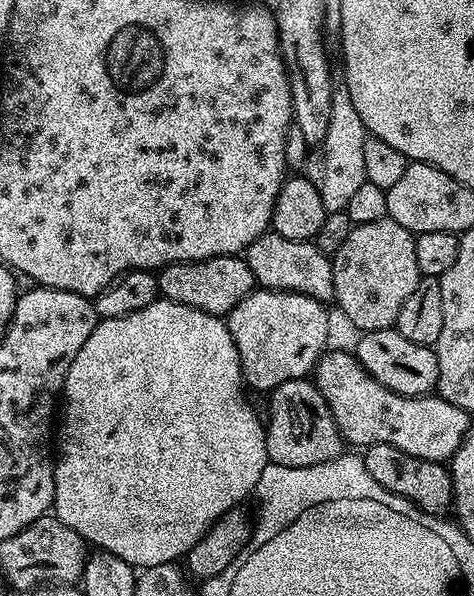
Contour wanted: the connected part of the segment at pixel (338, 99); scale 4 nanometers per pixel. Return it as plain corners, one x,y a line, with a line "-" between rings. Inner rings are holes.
343,83
333,84
330,127
326,130
326,139
322,139
322,143
309,152
302,166
308,181
318,187
318,195
322,195
322,203
329,213
347,210
355,189
362,187
366,179
366,158
362,147
366,147
369,135
354,103
350,103
348,88

